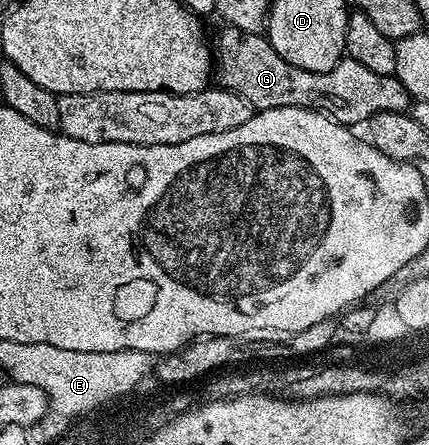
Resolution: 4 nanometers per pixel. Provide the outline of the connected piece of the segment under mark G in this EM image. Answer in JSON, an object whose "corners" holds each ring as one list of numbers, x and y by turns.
{"corners":[[222,27,217,36,217,44,212,45,211,51,215,57,215,80,222,88,239,94,254,110,275,110,276,108,311,108,315,112,323,112,333,117,338,124,346,126,364,125,375,114,380,112,408,113,411,108,409,91,399,82,395,75,384,76,375,74,375,70,367,70,348,58,343,58,329,72,312,72,299,66,291,66,270,45,261,32,244,32,238,28]]}

